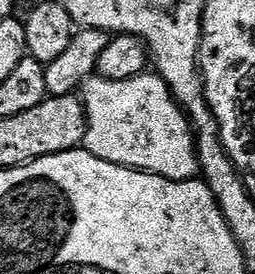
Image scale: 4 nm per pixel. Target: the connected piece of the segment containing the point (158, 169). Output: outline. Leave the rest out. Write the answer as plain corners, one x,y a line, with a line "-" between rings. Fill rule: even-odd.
145,73
126,81
93,77
87,80
83,88
82,102
88,113
88,131
84,135
83,146
94,157
119,167
133,167
135,171
147,171
149,175
160,175
163,179
173,179
179,183
184,179
197,178
200,161
197,158
197,139
193,125
160,75

